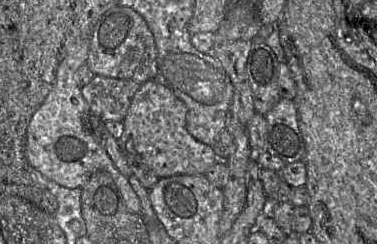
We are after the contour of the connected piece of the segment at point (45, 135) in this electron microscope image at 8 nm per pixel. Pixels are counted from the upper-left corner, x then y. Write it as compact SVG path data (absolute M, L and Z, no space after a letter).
M82 40L67 46L67 55L60 62L52 90L33 114L26 133L25 155L29 165L48 179L66 188L82 188L97 171L110 174L118 187L126 207L141 213L138 196L129 180L113 164L101 145L102 126L91 117L89 106L77 84L75 73L86 64L91 40Z

